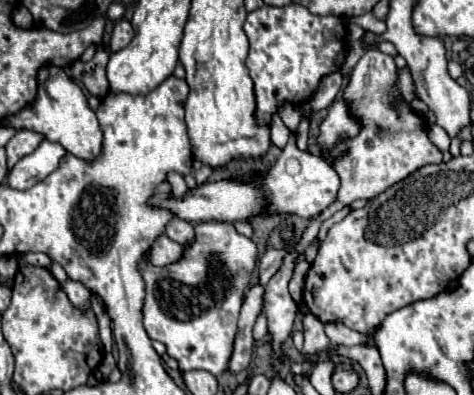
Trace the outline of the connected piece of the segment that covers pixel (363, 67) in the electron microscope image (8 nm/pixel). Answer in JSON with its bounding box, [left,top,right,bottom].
[298,50,442,260]

